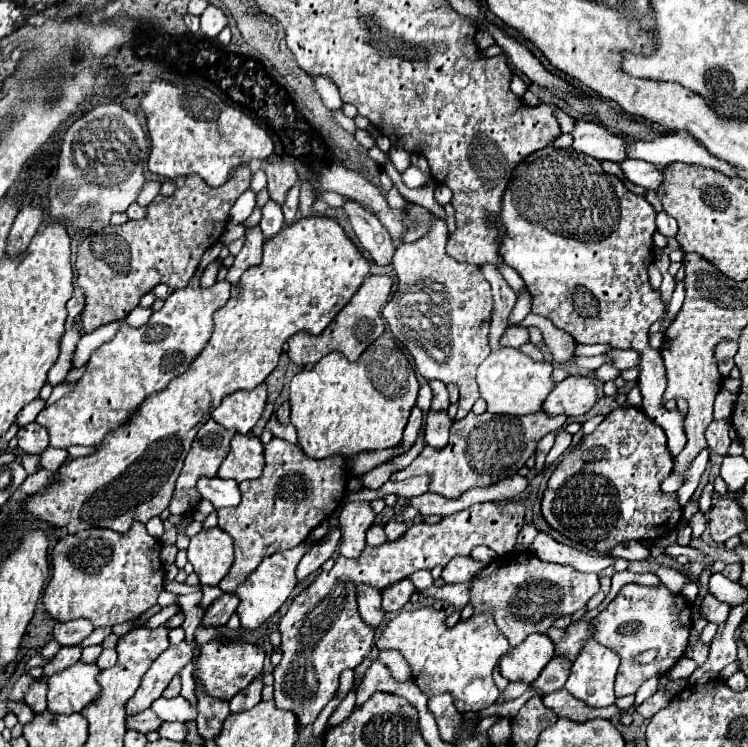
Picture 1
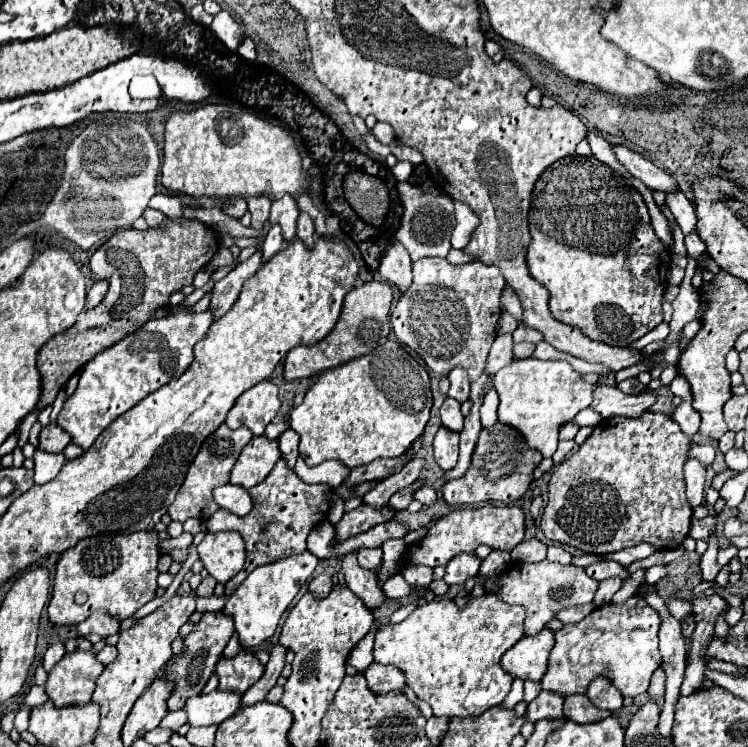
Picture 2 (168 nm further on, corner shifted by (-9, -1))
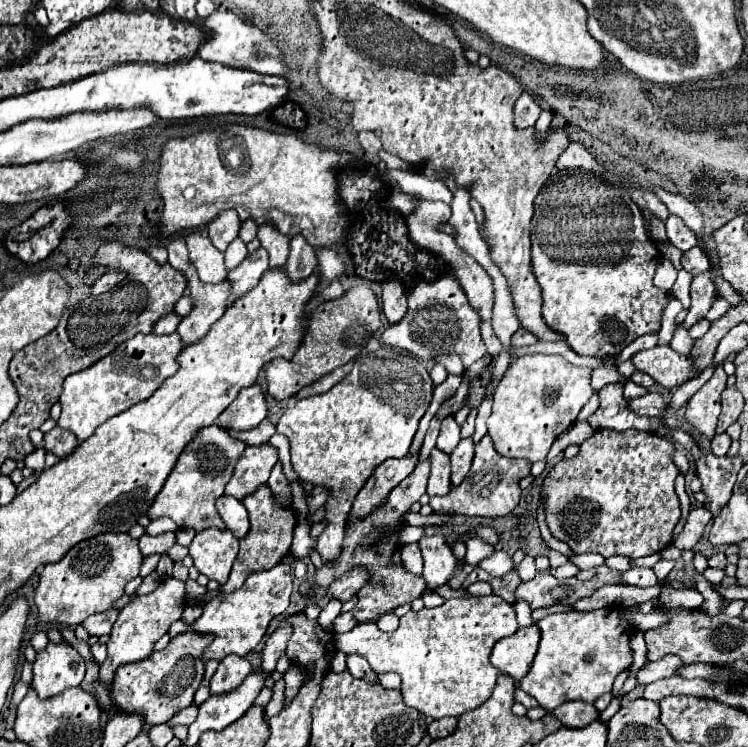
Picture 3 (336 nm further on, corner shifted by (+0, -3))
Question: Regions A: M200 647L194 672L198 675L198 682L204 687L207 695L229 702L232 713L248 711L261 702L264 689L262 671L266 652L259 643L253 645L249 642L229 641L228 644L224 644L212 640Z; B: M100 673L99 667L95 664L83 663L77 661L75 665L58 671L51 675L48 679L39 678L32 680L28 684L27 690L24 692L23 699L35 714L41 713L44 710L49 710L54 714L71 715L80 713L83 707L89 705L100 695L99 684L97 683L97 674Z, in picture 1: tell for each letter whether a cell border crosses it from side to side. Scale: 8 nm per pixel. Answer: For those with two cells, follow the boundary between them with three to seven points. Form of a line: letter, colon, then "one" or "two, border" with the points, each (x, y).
A: two, border (261, 671), (251, 682), (227, 701)
B: two, border (46, 679), (45, 698), (47, 709)

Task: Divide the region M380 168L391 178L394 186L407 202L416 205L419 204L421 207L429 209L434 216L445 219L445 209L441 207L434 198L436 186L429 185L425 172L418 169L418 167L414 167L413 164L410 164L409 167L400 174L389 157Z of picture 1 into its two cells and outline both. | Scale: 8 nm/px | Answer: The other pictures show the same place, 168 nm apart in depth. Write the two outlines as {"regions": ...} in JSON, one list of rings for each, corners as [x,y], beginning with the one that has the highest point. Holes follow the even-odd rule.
{"regions":[[[[389,157],[385,161],[384,165],[381,165],[380,168],[386,172],[386,174],[393,181],[394,186],[400,192],[400,194],[405,198],[405,200],[409,203],[421,205],[421,207],[425,207],[425,209],[429,209],[433,213],[434,216],[437,216],[440,219],[445,219],[445,209],[441,207],[435,201],[435,185],[423,185],[423,187],[409,188],[403,183],[403,177],[401,177],[400,173],[396,170],[394,164],[391,162]]],[[[410,164],[400,175],[403,177],[404,185],[409,188],[423,187],[423,185],[429,184],[425,172],[418,167],[414,167],[413,164]]]]}

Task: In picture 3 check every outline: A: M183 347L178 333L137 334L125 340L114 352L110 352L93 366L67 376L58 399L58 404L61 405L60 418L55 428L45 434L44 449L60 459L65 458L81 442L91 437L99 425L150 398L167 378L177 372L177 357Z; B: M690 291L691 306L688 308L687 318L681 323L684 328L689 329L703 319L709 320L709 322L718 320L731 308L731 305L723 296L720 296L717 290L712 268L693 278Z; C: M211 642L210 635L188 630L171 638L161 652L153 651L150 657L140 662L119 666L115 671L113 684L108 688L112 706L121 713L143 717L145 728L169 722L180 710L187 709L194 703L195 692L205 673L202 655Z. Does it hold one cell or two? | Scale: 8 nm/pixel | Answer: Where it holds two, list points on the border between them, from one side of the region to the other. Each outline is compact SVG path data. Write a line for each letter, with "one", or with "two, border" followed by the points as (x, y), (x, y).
A: two, border (56, 426), (59, 425), (70, 430), (80, 442)
B: two, border (719, 296), (706, 312), (705, 318)
C: one

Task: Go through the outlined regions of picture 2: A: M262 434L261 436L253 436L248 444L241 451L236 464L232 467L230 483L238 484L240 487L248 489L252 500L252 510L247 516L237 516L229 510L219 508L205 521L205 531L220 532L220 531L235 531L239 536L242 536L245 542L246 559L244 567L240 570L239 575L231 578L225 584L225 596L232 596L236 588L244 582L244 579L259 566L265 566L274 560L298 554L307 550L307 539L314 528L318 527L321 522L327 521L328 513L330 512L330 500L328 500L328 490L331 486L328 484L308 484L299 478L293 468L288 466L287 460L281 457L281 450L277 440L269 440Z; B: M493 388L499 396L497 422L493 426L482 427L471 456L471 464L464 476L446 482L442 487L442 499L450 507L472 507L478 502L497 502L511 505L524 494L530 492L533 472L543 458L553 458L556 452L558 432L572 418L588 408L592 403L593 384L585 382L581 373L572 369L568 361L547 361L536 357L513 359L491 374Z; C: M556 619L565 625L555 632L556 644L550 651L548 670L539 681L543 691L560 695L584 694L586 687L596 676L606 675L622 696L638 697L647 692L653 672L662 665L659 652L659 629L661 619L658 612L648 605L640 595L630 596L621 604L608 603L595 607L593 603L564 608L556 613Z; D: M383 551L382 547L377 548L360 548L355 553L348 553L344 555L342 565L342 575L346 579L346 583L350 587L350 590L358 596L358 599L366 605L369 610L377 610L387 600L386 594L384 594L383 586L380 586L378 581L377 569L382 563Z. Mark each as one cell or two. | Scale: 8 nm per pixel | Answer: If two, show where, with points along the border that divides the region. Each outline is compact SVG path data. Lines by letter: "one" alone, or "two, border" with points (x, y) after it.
A: two, border (281, 457), (262, 481), (248, 489)
B: two, border (497, 421), (515, 428), (524, 438), (524, 441), (543, 457)
C: two, border (595, 608), (576, 623), (567, 623), (565, 625)
D: two, border (355, 552), (357, 563), (360, 566), (376, 571)

